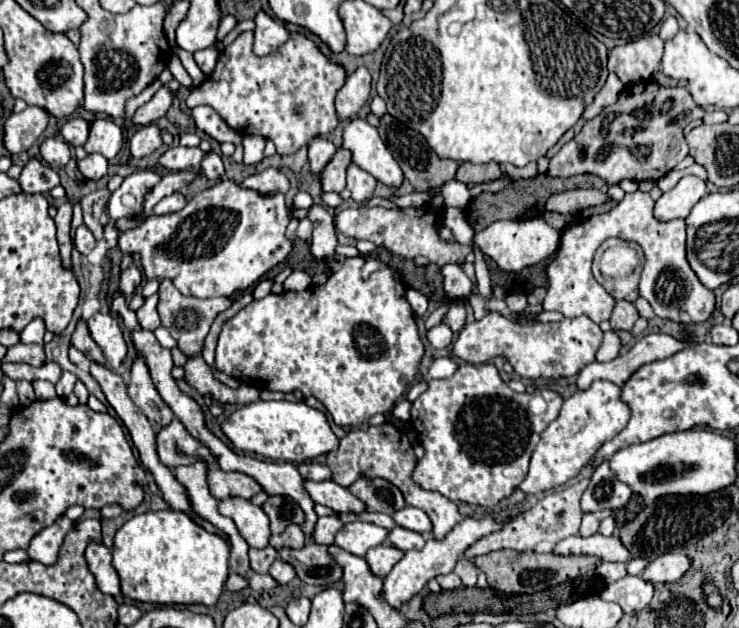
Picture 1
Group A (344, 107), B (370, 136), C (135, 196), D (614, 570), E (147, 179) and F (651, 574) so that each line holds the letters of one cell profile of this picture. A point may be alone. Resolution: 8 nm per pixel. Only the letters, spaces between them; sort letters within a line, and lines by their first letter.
A
B
C E
D
F

